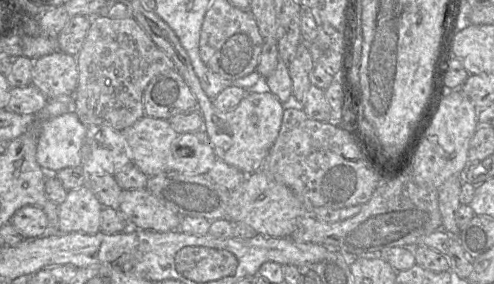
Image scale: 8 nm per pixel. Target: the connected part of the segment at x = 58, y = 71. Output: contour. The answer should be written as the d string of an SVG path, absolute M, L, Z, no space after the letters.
M60 50L33 61L32 85L48 99L74 95L78 79L76 57Z

